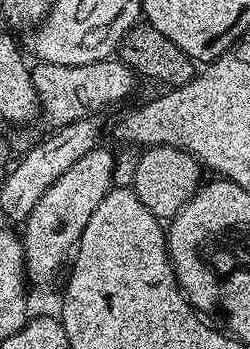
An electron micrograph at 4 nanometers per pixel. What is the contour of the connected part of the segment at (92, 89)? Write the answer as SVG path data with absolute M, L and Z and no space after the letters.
M107 59L88 63L87 65L48 65L38 63L32 69L34 75L34 85L38 89L38 100L41 112L46 112L46 117L51 121L51 126L67 125L81 117L92 117L101 114L101 109L106 109L109 105L116 105L124 100L134 89L136 74L130 66L120 59Z

